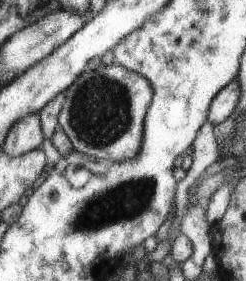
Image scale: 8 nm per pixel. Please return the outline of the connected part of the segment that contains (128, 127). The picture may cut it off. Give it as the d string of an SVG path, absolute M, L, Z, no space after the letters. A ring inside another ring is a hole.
M115 62L112 65L107 66L99 66L94 70L86 70L84 71L70 88L67 88L65 92L65 101L63 102L63 107L58 115L58 124L59 127L66 131L66 134L70 137L70 140L73 142L73 146L78 152L82 154L91 156L92 158L96 158L96 160L116 160L116 162L124 162L124 160L132 160L132 158L136 158L138 154L142 151L143 142L144 142L144 132L145 132L145 120L148 114L150 105L154 100L154 87L152 82L146 78L146 76L142 76L142 73L138 71L130 70L125 66L116 64Z

